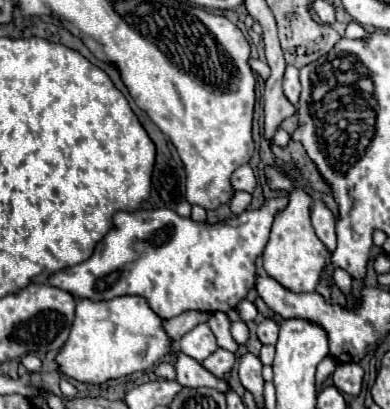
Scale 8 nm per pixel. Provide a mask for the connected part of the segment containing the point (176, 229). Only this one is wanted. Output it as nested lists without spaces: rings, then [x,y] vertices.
[[[287,198],[267,200],[259,210],[243,212],[217,224],[195,222],[171,208],[117,212],[91,258],[51,274],[49,284],[77,298],[109,300],[123,294],[147,298],[165,320],[187,310],[233,310],[255,284],[255,258],[263,252],[273,214],[287,206]]]

